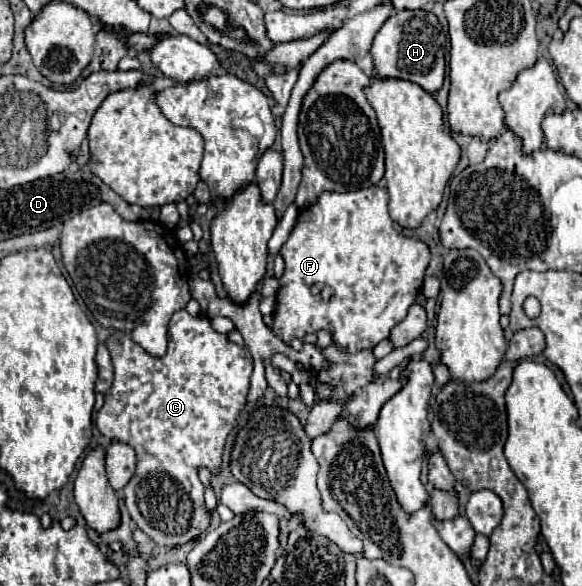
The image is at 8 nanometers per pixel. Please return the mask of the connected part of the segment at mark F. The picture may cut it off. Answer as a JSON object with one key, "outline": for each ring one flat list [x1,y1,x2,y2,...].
{"outline":[[369,186,341,194,323,192,313,206,299,212,299,220,281,248,281,256,285,260,285,272,279,278,281,288,273,312,273,334,285,344,291,344,293,338,301,340,305,334,327,330,341,350,355,354,387,338,407,316,409,306,421,290,431,252,419,238,409,238,395,230,387,212,387,188]]}

